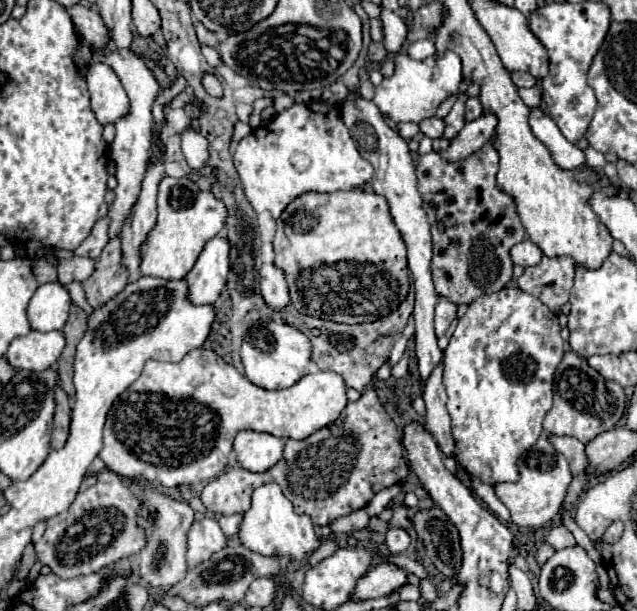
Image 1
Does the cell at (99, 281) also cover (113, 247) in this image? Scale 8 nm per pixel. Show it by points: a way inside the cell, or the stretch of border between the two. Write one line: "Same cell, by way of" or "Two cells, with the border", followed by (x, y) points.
Same cell, by way of (112, 269)

